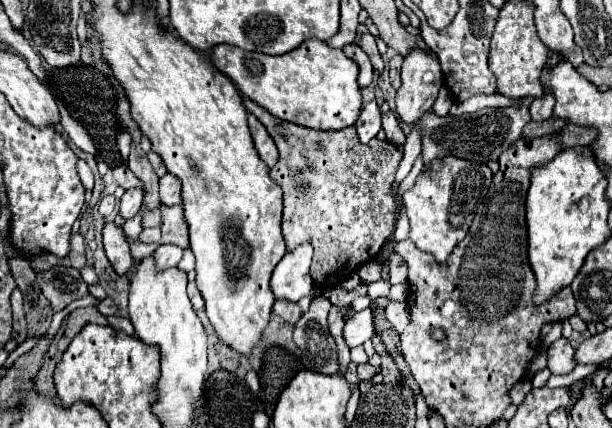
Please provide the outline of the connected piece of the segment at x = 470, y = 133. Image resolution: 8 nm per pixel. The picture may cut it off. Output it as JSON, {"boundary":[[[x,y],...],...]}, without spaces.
{"boundary":[[[526,98],[522,106],[496,108],[496,110],[484,108],[474,114],[462,114],[462,116],[450,116],[450,114],[438,116],[432,110],[422,114],[422,118],[416,122],[416,128],[422,134],[424,166],[430,168],[434,160],[444,160],[446,156],[456,156],[456,158],[472,160],[472,162],[482,162],[482,164],[490,160],[498,160],[498,156],[506,150],[506,146],[522,138],[522,130],[530,122],[530,114],[528,114],[530,102],[532,98]]]}

